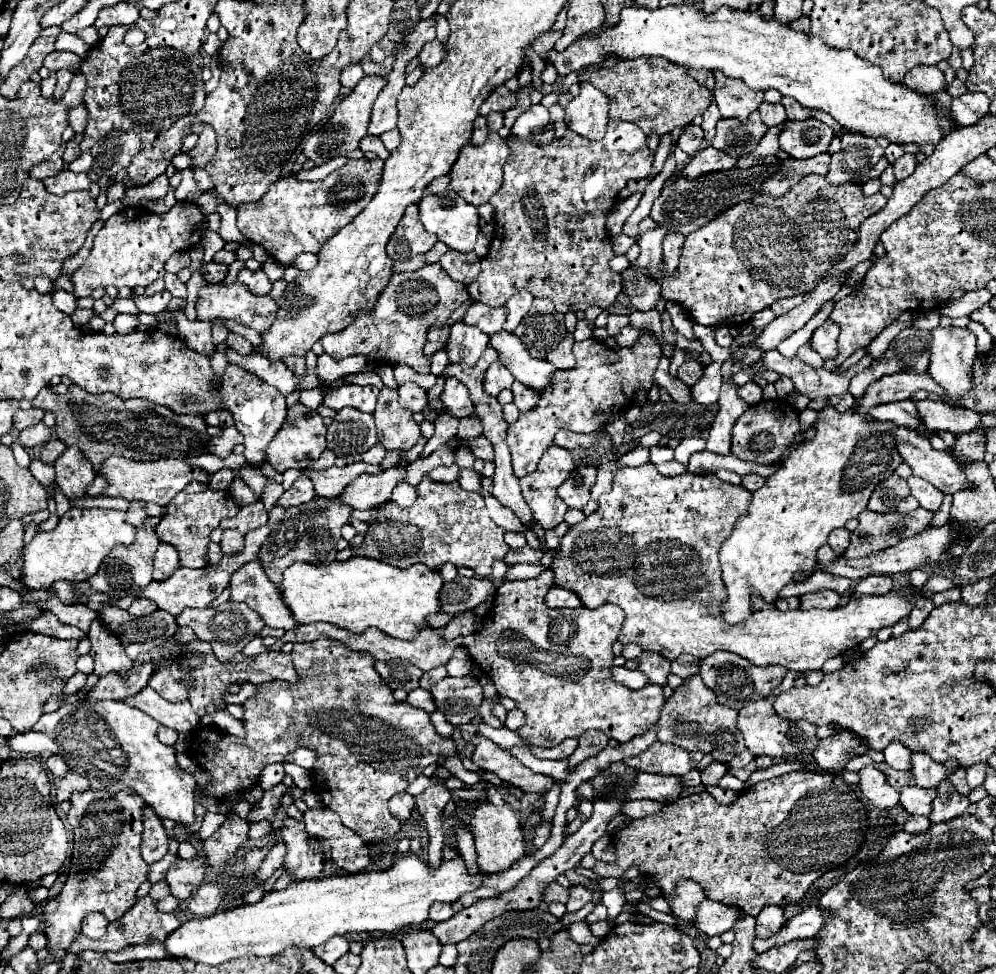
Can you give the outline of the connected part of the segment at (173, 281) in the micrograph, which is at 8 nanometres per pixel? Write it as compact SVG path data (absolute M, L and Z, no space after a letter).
M165 274L165 288L171 292L171 296L177 296L177 298L187 298L187 288L185 284L175 276L175 274Z

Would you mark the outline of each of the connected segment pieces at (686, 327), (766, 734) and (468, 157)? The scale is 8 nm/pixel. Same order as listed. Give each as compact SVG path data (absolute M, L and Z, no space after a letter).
M665 300L665 310L671 316L671 322L673 322L675 330L679 334L683 334L685 338L693 338L693 330L691 330L691 324L689 324L689 312L681 304L669 302L669 300Z
M788 671L781 684L771 691L767 700L759 700L759 702L751 702L745 708L739 710L737 716L737 728L741 730L743 738L745 738L745 746L755 754L767 754L773 760L787 760L787 758L795 758L795 760L805 760L811 768L815 766L815 760L811 756L811 748L815 748L815 744L819 742L819 738L815 736L815 726L807 724L807 722L787 722L787 720L779 720L779 716L775 716L773 710L773 702L775 698L794 687L794 682L801 677L801 672Z
M489 132L485 144L481 144L481 146L475 146L471 142L465 144L459 150L459 158L451 168L449 190L459 194L467 204L473 204L473 206L481 206L481 204L489 202L489 198L503 184L503 166L505 166L507 158L509 158L509 146L497 132Z

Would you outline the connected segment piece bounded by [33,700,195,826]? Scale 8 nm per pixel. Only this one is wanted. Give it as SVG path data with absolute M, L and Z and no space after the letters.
M99 700L99 702L75 702L75 704L65 704L53 714L43 714L39 722L33 726L37 732L45 732L55 740L59 746L59 754L63 760L73 768L79 770L83 776L91 780L93 790L105 790L109 794L115 794L119 790L135 790L139 792L145 802L155 810L157 816L169 818L177 824L191 824L195 820L193 814L193 804L195 804L195 776L187 774L177 766L175 760L175 748L165 746L157 740L157 728L159 724L141 712L139 708L127 706L117 700Z

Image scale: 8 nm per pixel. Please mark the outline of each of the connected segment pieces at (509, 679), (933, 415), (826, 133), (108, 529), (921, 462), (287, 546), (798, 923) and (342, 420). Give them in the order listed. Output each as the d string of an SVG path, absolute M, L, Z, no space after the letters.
M543 570L539 578L515 580L501 584L494 595L487 624L479 632L461 636L455 640L443 640L431 628L421 628L413 640L397 640L375 628L355 636L343 632L343 628L331 628L329 624L305 624L303 628L291 628L285 632L285 642L313 642L319 634L341 640L347 648L357 652L369 652L375 660L407 660L429 672L437 666L445 666L457 646L465 646L475 664L495 682L501 696L517 702L517 708L525 714L525 728L517 734L531 746L553 748L565 738L581 736L585 730L595 728L605 732L617 742L629 742L643 734L651 724L659 720L665 696L661 688L647 683L643 690L631 692L611 680L611 646L619 636L623 624L623 610L615 604L601 608L559 608L549 610L543 602L551 588L551 570Z
M921 400L917 402L917 408L929 432L947 430L955 436L961 436L967 432L975 432L979 428L979 414L967 408L955 408L941 400L939 402Z
M815 118L803 122L787 120L779 134L779 146L791 158L813 158L821 152L827 152L831 138L833 130L821 120Z
M71 508L59 518L59 524L55 530L49 532L37 532L31 542L25 544L23 548L23 566L21 566L21 582L31 588L31 590L47 590L53 582L57 580L87 580L93 576L103 562L103 558L111 552L111 548L121 542L121 544L131 544L135 540L135 528L125 522L125 512L121 510L103 510L103 508L91 508L91 510L79 510Z
M875 420L875 428L879 428L881 432L891 432L891 434L895 436L895 440L897 440L897 450L899 450L899 454L901 454L903 460L913 468L913 474L919 476L919 478L929 480L929 482L931 482L935 488L939 488L943 494L955 494L955 492L959 492L959 490L963 490L963 488L971 488L971 482L967 480L965 472L955 464L955 460L951 458L949 450L941 450L941 452L939 452L939 450L931 448L927 436L921 436L921 434L917 434L915 430L911 432L911 430L907 430L907 428L899 428L899 426L893 426L893 424L887 424L887 422L877 422L877 420Z
M313 498L311 502L289 508L283 514L283 520L277 522L271 528L271 534L263 542L259 550L259 558L263 560L263 570L267 572L269 580L273 584L279 584L285 568L289 568L293 562L309 562L309 564L329 564L335 560L337 554L337 542L341 538L341 526L347 522L353 508L349 504L335 502L325 504L325 498Z
M811 906L811 908L805 908L803 912L799 912L795 918L787 920L787 924L775 932L773 936L761 940L761 938L755 938L753 940L753 950L755 952L767 952L771 950L773 946L781 946L789 940L795 940L795 938L813 938L817 936L819 928L827 922L827 912L823 912L819 906Z
M343 408L333 418L333 424L327 428L327 448L335 452L335 456L355 456L371 450L377 444L377 430L373 414L359 412L355 408Z

